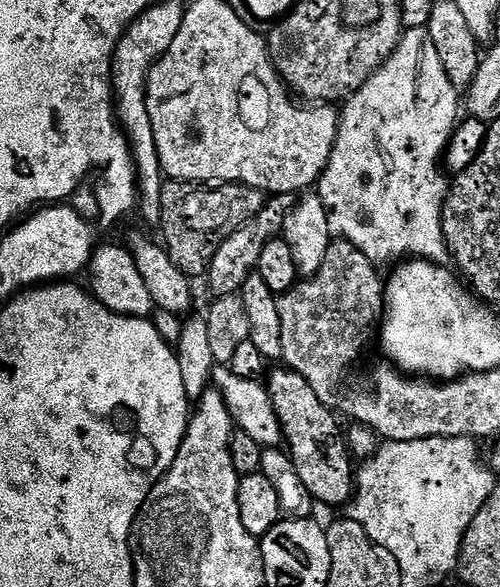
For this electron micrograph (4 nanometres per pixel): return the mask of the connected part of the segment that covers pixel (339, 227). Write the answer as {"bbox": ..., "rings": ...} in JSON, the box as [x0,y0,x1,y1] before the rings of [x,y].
{"bbox":[319,33,459,264],"rings":[[[413,33],[410,39],[408,36],[407,41],[398,45],[393,56],[378,71],[374,71],[370,79],[358,91],[352,92],[344,100],[343,106],[345,108],[342,106],[339,111],[337,140],[329,154],[325,172],[321,174],[319,180],[319,188],[321,187],[320,206],[329,212],[329,230],[334,236],[342,235],[355,250],[362,251],[367,258],[378,259],[381,263],[387,262],[388,259],[401,261],[406,257],[412,257],[414,259],[428,259],[430,263],[444,264],[450,258],[449,247],[445,244],[443,225],[441,224],[441,210],[445,204],[445,197],[449,193],[450,184],[447,179],[445,183],[445,175],[441,172],[441,167],[437,162],[441,159],[441,150],[444,147],[446,150],[450,146],[453,132],[459,123],[459,118],[457,119],[459,97],[457,101],[457,95],[459,95],[458,88],[452,87],[445,78],[443,65],[439,61],[439,57],[435,55],[435,45],[428,42],[424,34]]]}

